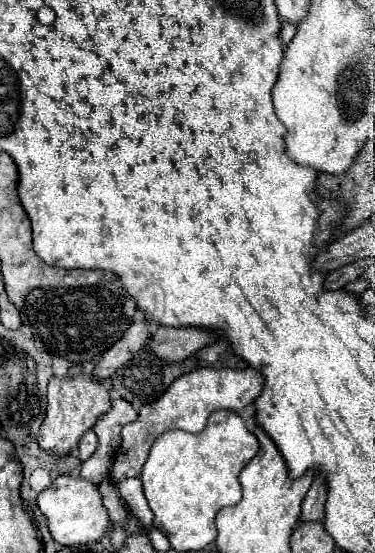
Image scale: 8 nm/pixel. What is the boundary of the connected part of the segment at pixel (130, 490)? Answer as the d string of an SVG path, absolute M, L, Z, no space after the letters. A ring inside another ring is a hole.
M136 478L122 480L116 484L116 490L126 500L126 504L132 508L132 512L136 512L136 516L142 518L142 524L146 524L146 528L154 528L152 526L152 510L148 510L146 498L142 494L142 482Z

